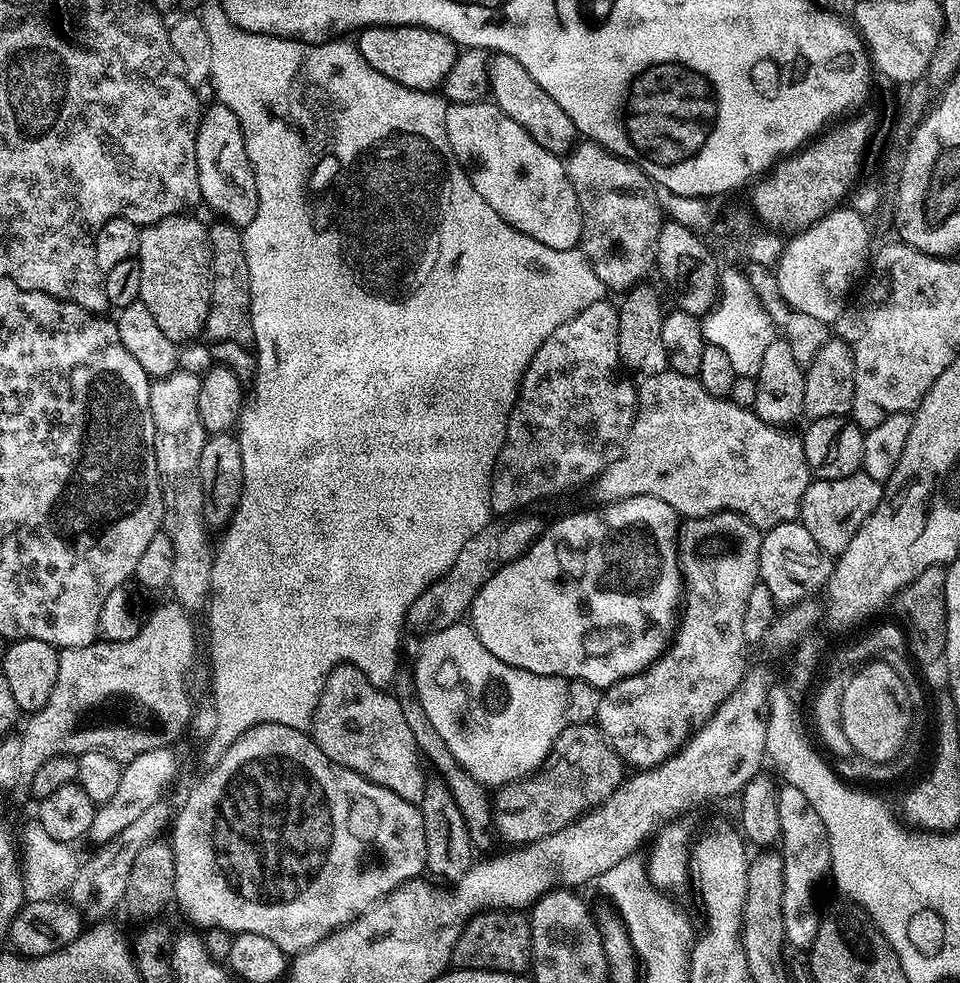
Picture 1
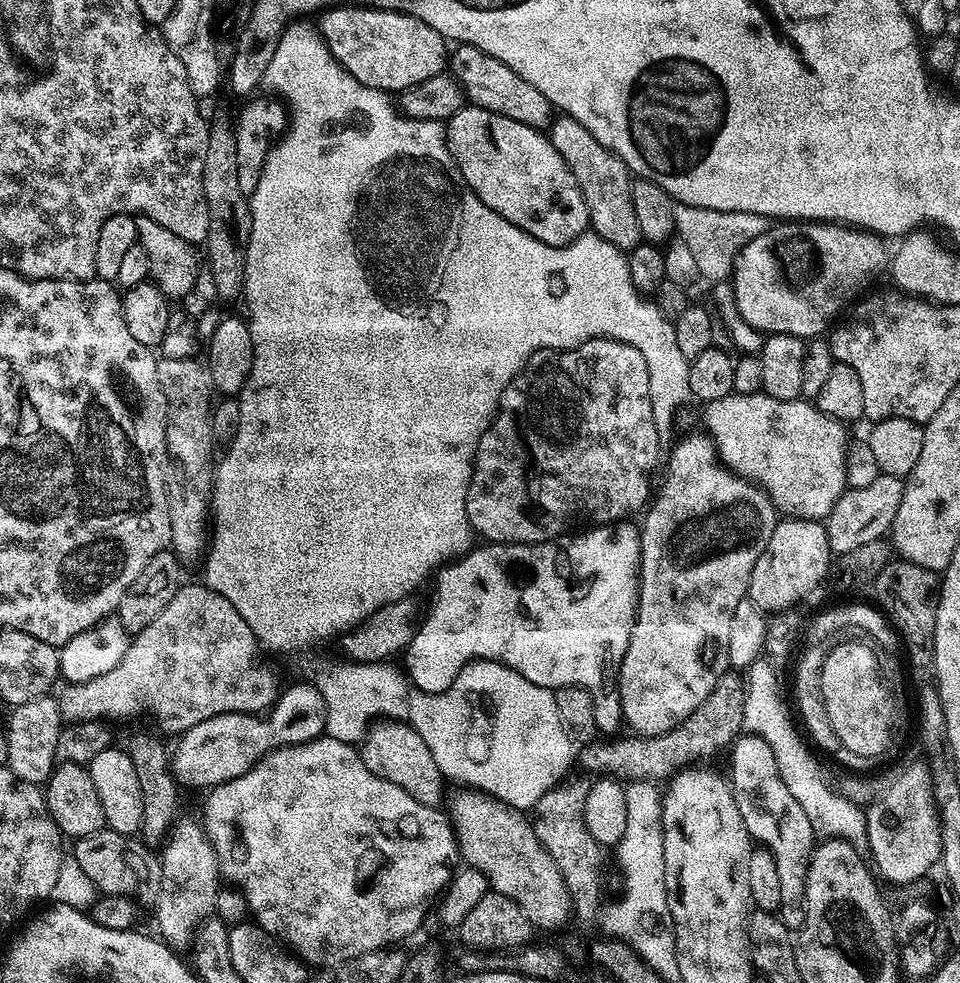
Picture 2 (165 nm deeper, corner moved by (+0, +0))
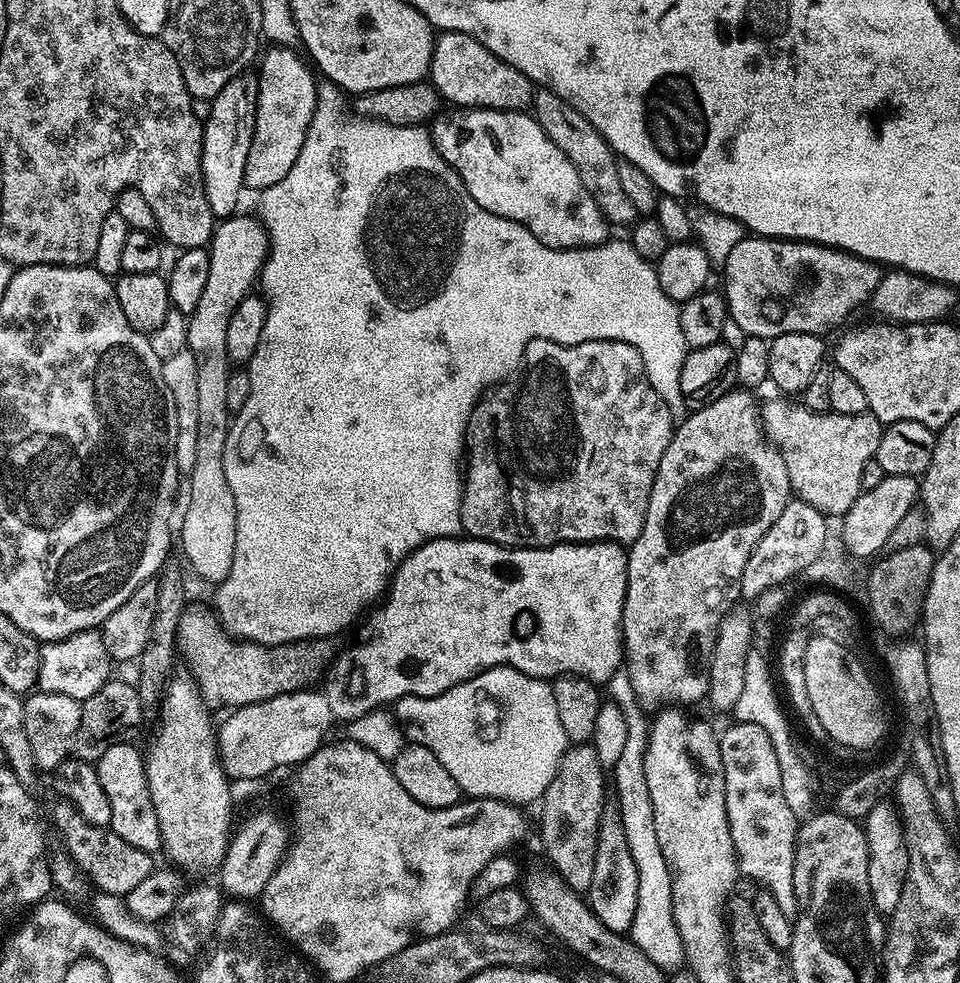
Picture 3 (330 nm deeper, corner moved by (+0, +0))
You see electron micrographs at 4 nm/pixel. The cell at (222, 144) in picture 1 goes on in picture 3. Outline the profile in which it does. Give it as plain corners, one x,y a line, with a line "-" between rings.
292,46
269,48
268,53
263,53
264,61
263,56
259,61
254,138
250,142
250,154
246,154
244,175
244,186
248,190
269,188
290,174
290,166
294,166
298,150
302,150
302,142
306,142
306,130
316,109
318,80
312,77
313,69
306,63
305,57
299,51
296,53
297,49

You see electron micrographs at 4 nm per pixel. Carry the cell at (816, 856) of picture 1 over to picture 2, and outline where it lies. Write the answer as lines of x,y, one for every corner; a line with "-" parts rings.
741,734
736,737
730,751
730,783
734,802
738,802
738,814
742,814
742,822
746,822
746,830
752,835
753,841
774,854
774,862
778,862
778,879
782,882
782,902
778,915
789,930
798,930
804,924
808,863
812,860
812,850
818,843
818,837
810,826
810,818
806,818
802,806
798,806
794,794
790,794
790,786
782,782
782,774
778,774
778,762
774,762
774,750
770,750
762,738

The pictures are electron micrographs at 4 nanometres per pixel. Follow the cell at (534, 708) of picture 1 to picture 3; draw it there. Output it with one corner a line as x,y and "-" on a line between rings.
501,666
499,668
488,668
484,672
477,672
469,680
461,680
458,686
445,688
442,694
437,696
403,696
394,705
394,716
398,721
405,737
411,743
426,746
442,766
446,766
446,774
458,782
461,793
468,798
479,798
481,800
506,800
509,804
525,806
531,800
539,801
544,795
544,791
550,786
554,774
558,770
558,762
562,762
564,751
569,748
566,730
562,730
562,721
558,718
558,706
554,703
554,690
547,679
538,676
528,676
524,672
519,672
517,668

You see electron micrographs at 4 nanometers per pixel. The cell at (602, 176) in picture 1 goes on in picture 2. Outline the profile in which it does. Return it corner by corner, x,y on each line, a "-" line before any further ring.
563,114
553,119
546,135
554,150
562,154
562,162
574,174
574,178
580,187
582,198
586,202
588,211
588,223
591,231
610,242
621,250
631,250
642,243
642,237
638,230
638,217
634,214
634,202
630,198
633,175
628,171
621,156
615,156
582,122

